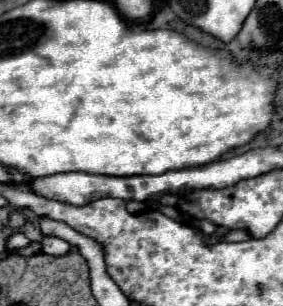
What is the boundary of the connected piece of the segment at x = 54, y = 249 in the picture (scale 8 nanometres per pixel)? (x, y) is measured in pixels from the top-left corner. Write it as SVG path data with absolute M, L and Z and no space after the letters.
M43 237L41 241L41 251L49 255L63 255L67 253L67 249L69 249L69 243L59 237Z

